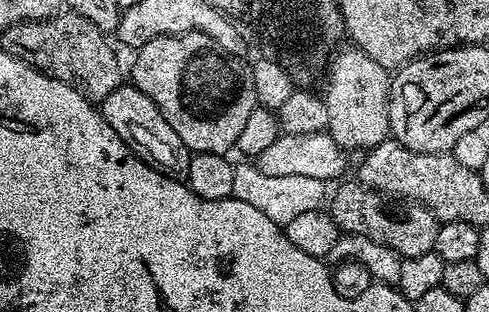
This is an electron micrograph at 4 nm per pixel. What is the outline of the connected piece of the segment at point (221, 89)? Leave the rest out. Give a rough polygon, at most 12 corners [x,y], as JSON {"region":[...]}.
{"region":[[200,32],[153,38],[130,83],[192,154],[227,156],[253,70]]}

